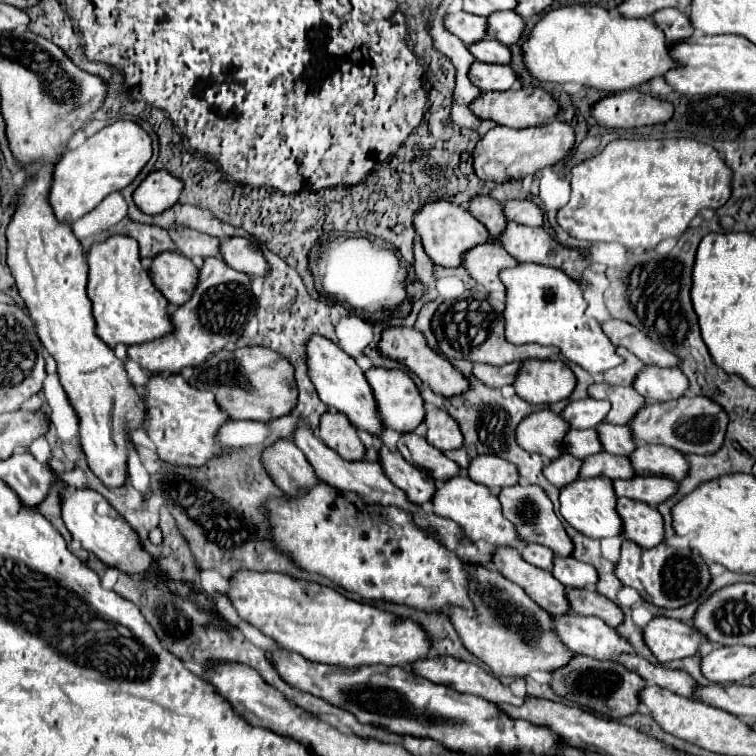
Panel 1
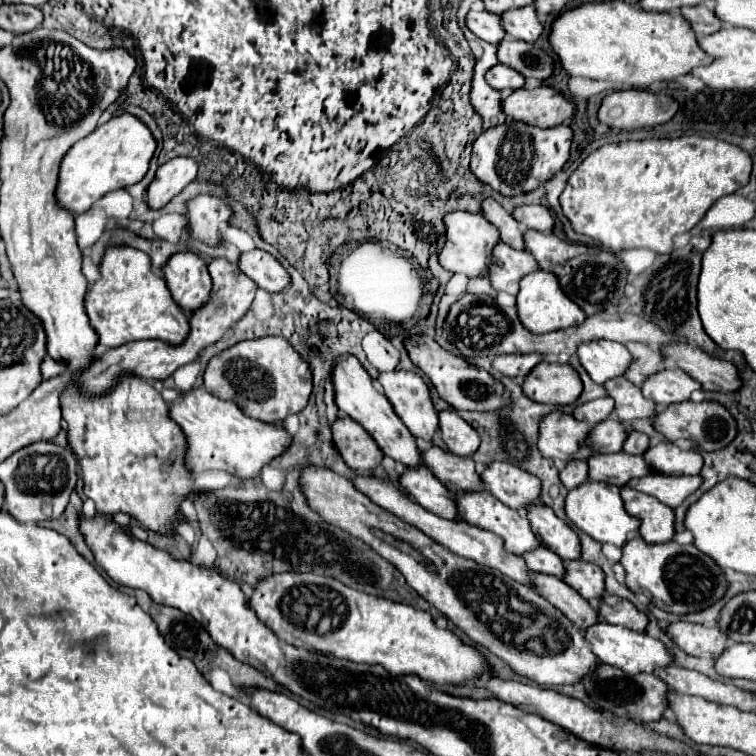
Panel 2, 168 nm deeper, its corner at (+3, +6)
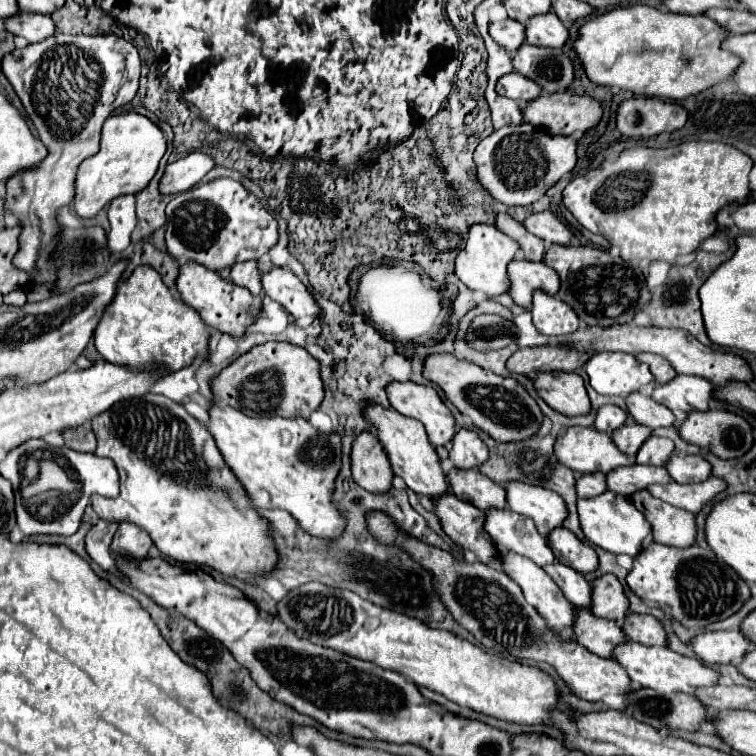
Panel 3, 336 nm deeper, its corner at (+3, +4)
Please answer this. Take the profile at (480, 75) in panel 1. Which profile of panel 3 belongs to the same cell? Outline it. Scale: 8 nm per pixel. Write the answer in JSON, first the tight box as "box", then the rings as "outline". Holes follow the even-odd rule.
{"box":[496,72,540,102],"outline":[[[510,72],[510,74],[502,76],[498,80],[496,88],[498,88],[500,96],[512,98],[516,102],[528,102],[528,100],[534,100],[536,96],[540,96],[540,86],[534,80],[522,76],[518,72]]]}

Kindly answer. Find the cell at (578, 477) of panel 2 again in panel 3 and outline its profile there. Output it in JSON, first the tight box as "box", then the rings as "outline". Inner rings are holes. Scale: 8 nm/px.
{"box":[576,472,606,498],"outline":[[[592,472],[592,474],[582,474],[576,480],[576,492],[578,498],[592,498],[598,496],[606,490],[606,476],[602,472]]]}

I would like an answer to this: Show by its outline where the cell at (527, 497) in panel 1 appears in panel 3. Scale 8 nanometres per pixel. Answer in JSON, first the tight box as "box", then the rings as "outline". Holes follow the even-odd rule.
{"box":[548,528,598,574],"outline":[[[554,528],[548,536],[548,544],[556,556],[558,562],[586,574],[596,570],[598,566],[598,556],[592,546],[580,542],[568,528]]]}

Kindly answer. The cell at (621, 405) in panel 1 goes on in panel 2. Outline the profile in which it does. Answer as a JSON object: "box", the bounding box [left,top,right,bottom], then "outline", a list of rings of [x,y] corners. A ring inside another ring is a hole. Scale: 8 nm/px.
{"box":[604,378,656,422],"outline":[[[616,378],[616,380],[606,382],[604,388],[616,402],[614,412],[620,418],[620,422],[630,422],[636,418],[654,418],[656,404],[644,398],[642,390],[634,386],[630,380]]]}

